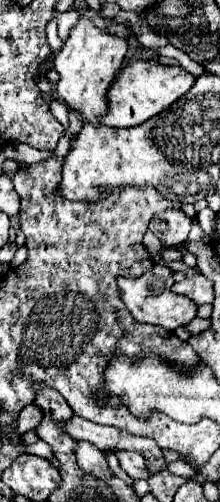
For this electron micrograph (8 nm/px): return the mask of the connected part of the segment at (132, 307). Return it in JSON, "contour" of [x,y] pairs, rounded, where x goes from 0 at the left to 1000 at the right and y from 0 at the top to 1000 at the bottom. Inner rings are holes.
{"contour":[[[700,528],[682,540],[664,540],[636,556],[582,556],[582,552],[536,552],[536,572],[545,572],[545,588],[564,608],[582,612],[582,620],[600,624],[600,631],[636,643],[682,643],[682,647],[727,647],[764,659],[791,659],[818,647],[855,647],[900,620],[900,608],[836,588],[800,588],[782,584],[791,556],[782,556],[782,540],[764,532],[736,528]]]}

